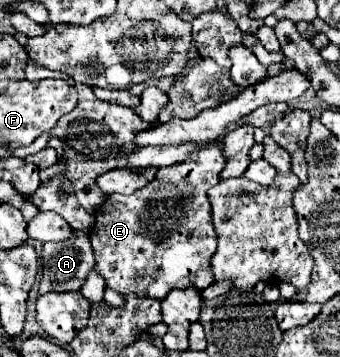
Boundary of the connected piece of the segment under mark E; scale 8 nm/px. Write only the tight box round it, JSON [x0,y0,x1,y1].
[89,146,225,300]

